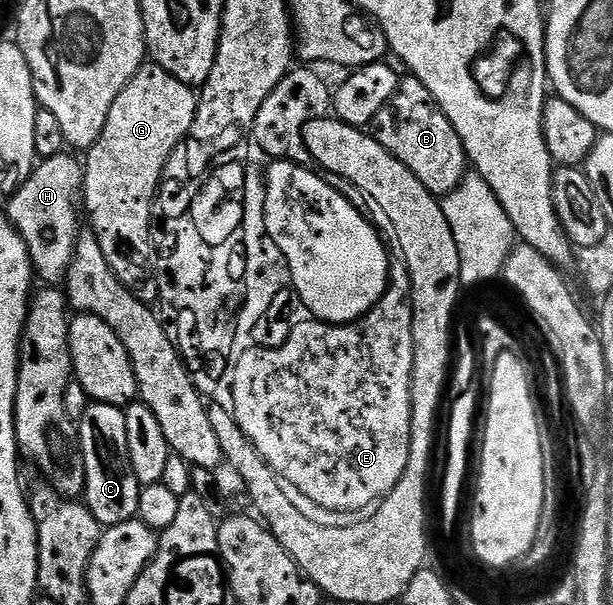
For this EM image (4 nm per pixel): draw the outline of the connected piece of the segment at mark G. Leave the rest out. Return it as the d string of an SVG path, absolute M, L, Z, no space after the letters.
M153 62L143 63L136 75L124 86L120 103L108 114L108 122L100 138L85 153L81 199L86 199L86 212L90 215L92 235L100 242L108 266L122 284L135 286L152 268L150 258L150 207L156 204L162 171L177 144L188 136L198 109L198 96L189 84L180 82L168 70Z

